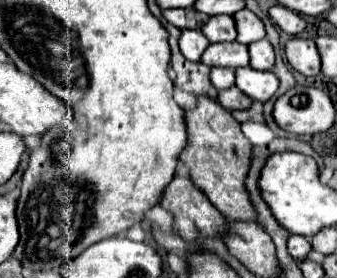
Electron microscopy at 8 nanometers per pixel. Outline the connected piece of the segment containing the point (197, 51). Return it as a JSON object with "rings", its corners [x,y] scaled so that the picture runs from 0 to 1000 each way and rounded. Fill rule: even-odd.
{"rings":[[[543,104],[537,140],[531,140],[531,169],[537,169],[537,191],[561,219],[591,219],[591,205],[614,176],[614,162],[620,162],[620,147],[596,119],[596,104]]]}

